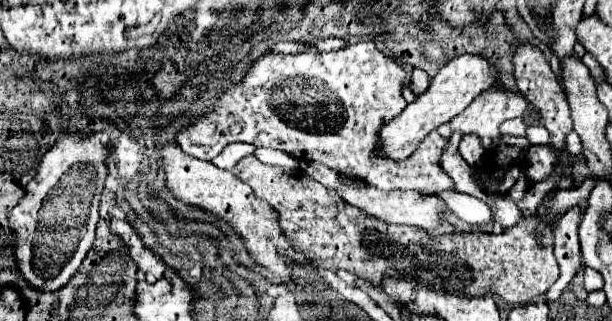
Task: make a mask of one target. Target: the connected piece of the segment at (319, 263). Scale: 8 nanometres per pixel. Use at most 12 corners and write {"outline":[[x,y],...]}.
{"outline":[[300,169],[232,173],[316,267],[512,305],[560,275],[552,211],[436,239]]}

